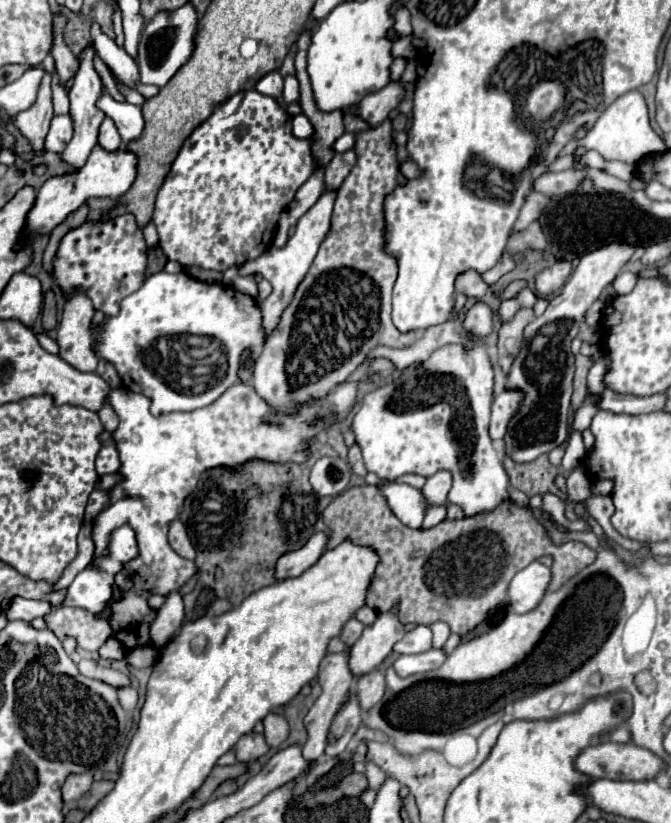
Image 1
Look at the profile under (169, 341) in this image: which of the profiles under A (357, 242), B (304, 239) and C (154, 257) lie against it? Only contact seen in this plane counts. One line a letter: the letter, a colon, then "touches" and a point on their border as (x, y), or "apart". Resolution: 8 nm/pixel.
A: touches (261, 350)
B: touches (261, 319)
C: touches (155, 273)

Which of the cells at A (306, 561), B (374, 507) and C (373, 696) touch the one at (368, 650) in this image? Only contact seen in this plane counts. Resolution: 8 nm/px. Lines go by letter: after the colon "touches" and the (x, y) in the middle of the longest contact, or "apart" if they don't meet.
A: apart
B: touches (396, 614)
C: touches (365, 674)

